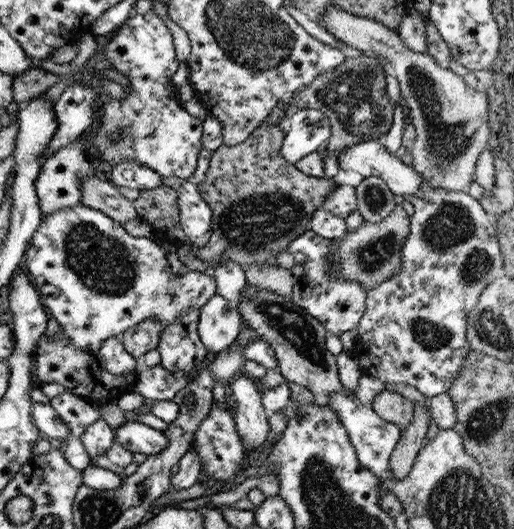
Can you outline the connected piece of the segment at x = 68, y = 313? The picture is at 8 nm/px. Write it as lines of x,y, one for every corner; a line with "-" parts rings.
81,202
78,205
71,206
70,208
64,208
60,210
55,210
54,212
49,212
44,214
42,222
38,225
36,233
32,236
30,240
28,249
24,254
23,267
26,273
32,280
34,287
39,292
41,297
41,303
48,311
55,321
58,321
60,327
65,330
68,338
82,351
91,352
97,354
102,348
103,342
110,337
120,336
126,329
131,329
134,325
139,325
141,322
148,321
148,319
156,319
160,321
164,326
172,324
174,321
180,319
184,313
188,313
190,309
202,309
202,306
207,305
208,301
211,301
213,297
216,297
218,293
218,284
212,275
209,273
197,272
195,270
190,270
189,272
184,272
180,276
174,276
170,266
168,266
168,260
166,260
166,254
162,252
162,248
148,240
148,238
134,238
130,236
128,232
122,227
122,223
112,220
110,217
106,216
103,212
96,210
92,207
84,206

